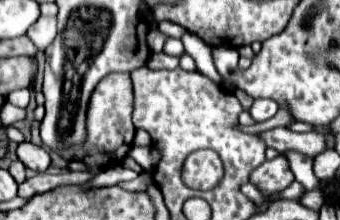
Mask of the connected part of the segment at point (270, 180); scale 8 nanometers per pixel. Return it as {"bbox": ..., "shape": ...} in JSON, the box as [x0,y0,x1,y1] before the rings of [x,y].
{"bbox":[250,155,293,198],"shape":[[[278,155],[272,160],[267,160],[254,169],[250,175],[250,182],[261,190],[265,198],[285,190],[293,182],[293,172],[285,169],[285,161]]]}

